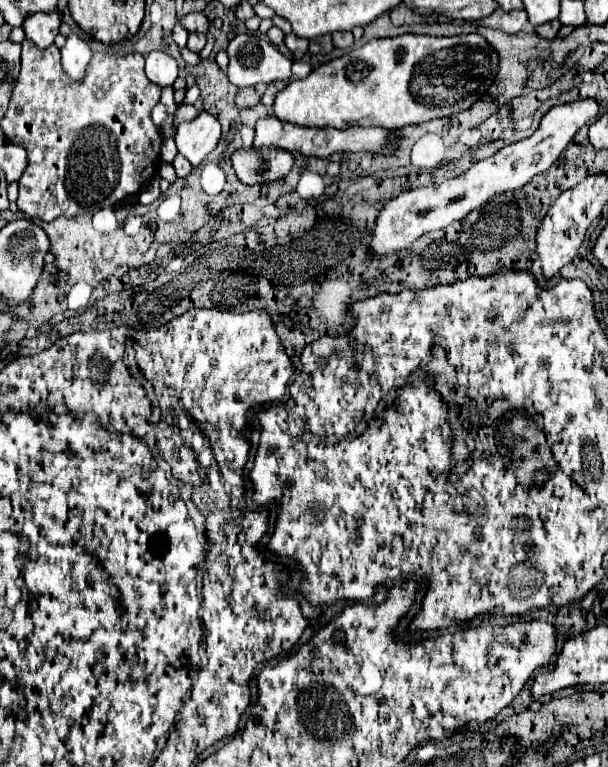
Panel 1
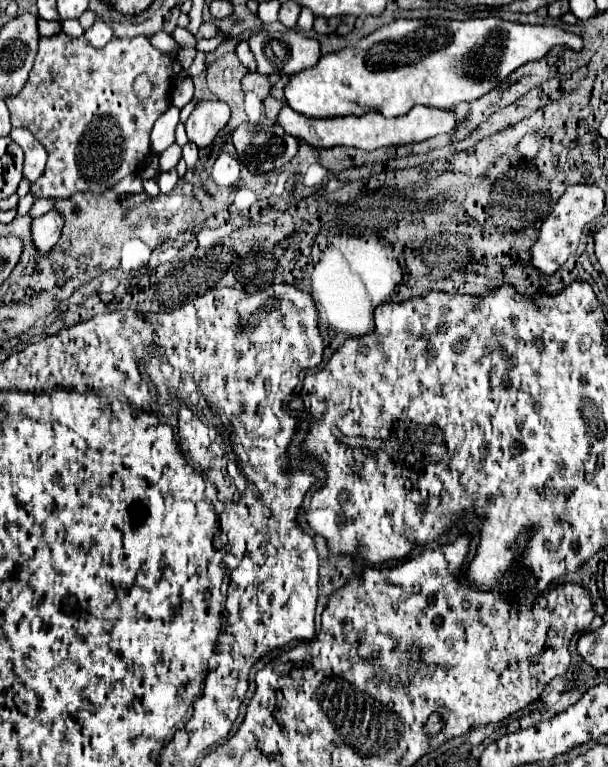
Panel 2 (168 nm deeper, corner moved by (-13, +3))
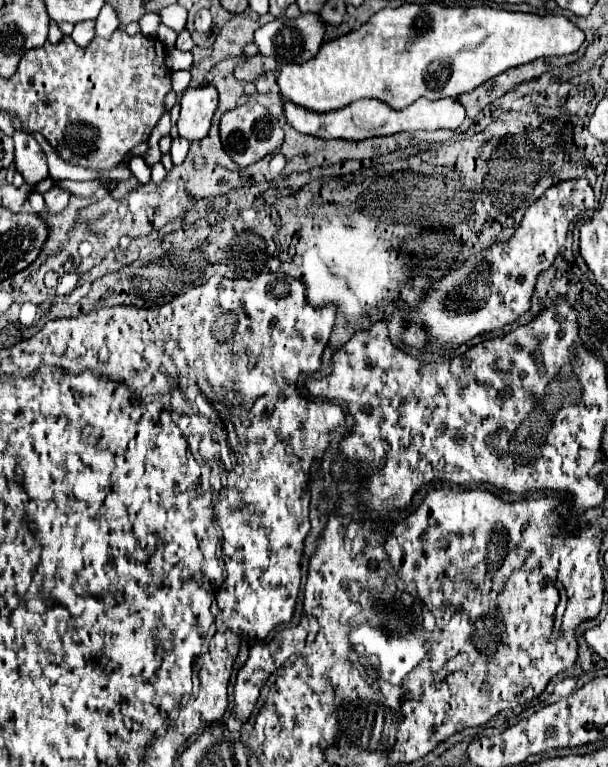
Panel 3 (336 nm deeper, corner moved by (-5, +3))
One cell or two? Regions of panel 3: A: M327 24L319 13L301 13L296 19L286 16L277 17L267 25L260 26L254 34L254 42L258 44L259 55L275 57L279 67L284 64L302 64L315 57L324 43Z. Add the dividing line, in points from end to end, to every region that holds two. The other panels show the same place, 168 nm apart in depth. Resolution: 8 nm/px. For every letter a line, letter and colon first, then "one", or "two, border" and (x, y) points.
A: one

